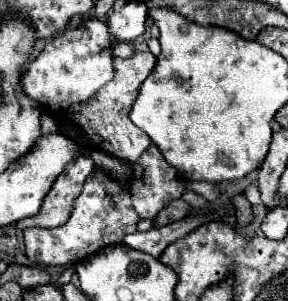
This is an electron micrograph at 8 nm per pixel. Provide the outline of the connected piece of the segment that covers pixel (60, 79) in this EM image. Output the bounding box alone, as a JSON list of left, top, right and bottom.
[22,17,114,111]

